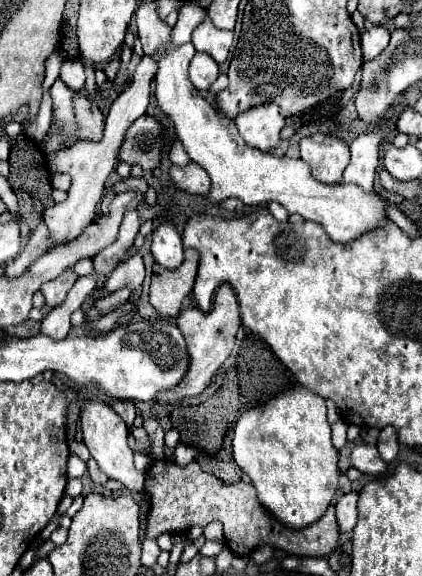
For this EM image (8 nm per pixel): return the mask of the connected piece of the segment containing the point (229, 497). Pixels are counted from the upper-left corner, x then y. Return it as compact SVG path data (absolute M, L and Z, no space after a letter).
M169 459L155 461L145 477L145 491L151 495L151 511L145 533L153 539L157 539L161 533L171 535L187 531L193 525L205 527L211 521L221 521L225 529L225 543L235 555L249 555L257 545L269 545L297 557L325 557L337 547L341 537L333 505L329 505L327 513L313 525L289 529L261 507L251 483L239 481L227 485L211 473L201 471L197 461L189 463L189 467L177 467L177 463Z

